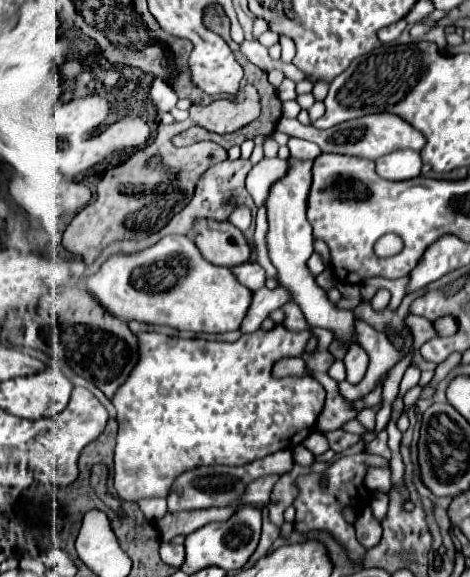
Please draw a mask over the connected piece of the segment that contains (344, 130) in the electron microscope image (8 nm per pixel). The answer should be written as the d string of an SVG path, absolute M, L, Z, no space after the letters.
M371 114L371 116L363 116L357 120L337 124L333 128L327 128L327 130L319 130L315 126L303 126L297 118L281 116L275 130L285 132L285 134L293 134L293 136L309 140L309 142L315 142L321 148L321 152L347 154L347 156L357 156L357 158L367 158L367 160L377 160L389 152L403 150L403 148L411 148L411 150L419 152L425 146L423 134L415 132L413 126L407 126L407 122L403 122L395 114Z

